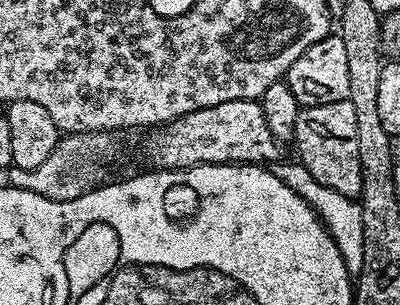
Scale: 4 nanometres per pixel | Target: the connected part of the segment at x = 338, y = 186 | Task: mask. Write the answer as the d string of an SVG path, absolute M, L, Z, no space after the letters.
M322 102L316 106L302 107L297 116L293 146L299 149L298 161L309 168L309 176L313 176L313 180L325 184L325 188L333 188L333 192L358 199L361 192L361 160L357 156L357 116L353 113L351 102Z

